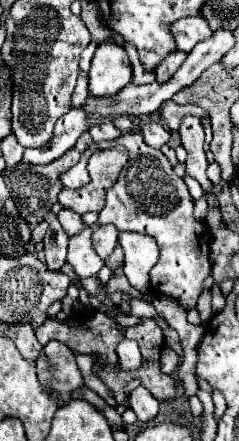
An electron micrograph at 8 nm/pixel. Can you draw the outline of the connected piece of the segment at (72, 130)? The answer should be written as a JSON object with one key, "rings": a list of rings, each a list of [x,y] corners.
{"rings":[[[72,107],[66,115],[62,115],[62,117],[56,121],[52,139],[50,139],[44,147],[26,149],[22,159],[24,159],[26,163],[34,163],[34,165],[50,163],[50,161],[62,157],[62,155],[76,143],[76,139],[78,139],[84,131],[88,131],[88,127],[90,127],[88,115],[84,115],[82,111],[78,111],[76,107]]]}

